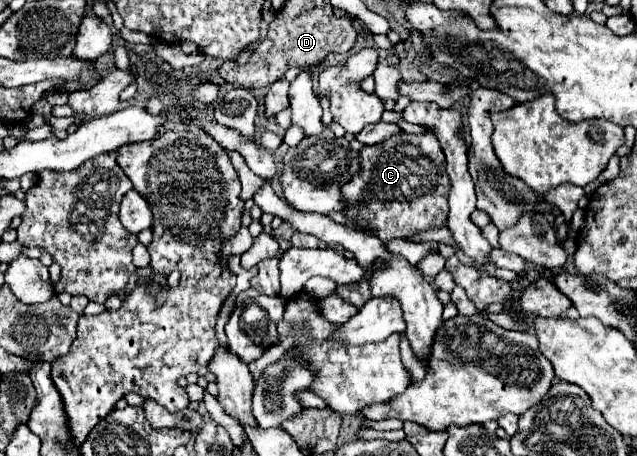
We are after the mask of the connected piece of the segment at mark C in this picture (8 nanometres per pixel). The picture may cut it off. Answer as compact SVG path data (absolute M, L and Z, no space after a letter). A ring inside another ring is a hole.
M402 133L398 135L398 139L386 139L386 143L380 143L378 147L364 147L360 151L360 159L362 159L362 171L358 173L358 179L352 179L350 183L346 183L346 187L342 187L342 193L346 195L344 215L348 219L356 221L362 227L374 229L382 241L394 237L402 239L414 231L438 229L446 223L450 179L446 175L446 161L442 155L442 147L432 133L428 135Z

